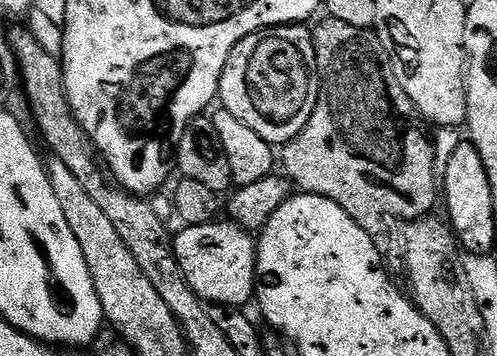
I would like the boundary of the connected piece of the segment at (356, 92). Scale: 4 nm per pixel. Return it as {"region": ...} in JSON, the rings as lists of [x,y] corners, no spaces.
{"region":[[[323,18],[319,25],[314,25],[313,37],[319,97],[301,134],[282,145],[281,168],[284,168],[282,171],[286,179],[300,193],[324,196],[329,198],[329,202],[337,202],[349,218],[365,229],[370,229],[371,224],[378,220],[410,222],[434,213],[435,192],[437,196],[435,145],[432,137],[423,133],[424,125],[413,102],[405,90],[401,90],[397,78],[388,67],[385,46],[381,46],[372,29],[349,26],[349,22],[330,18]]]}

